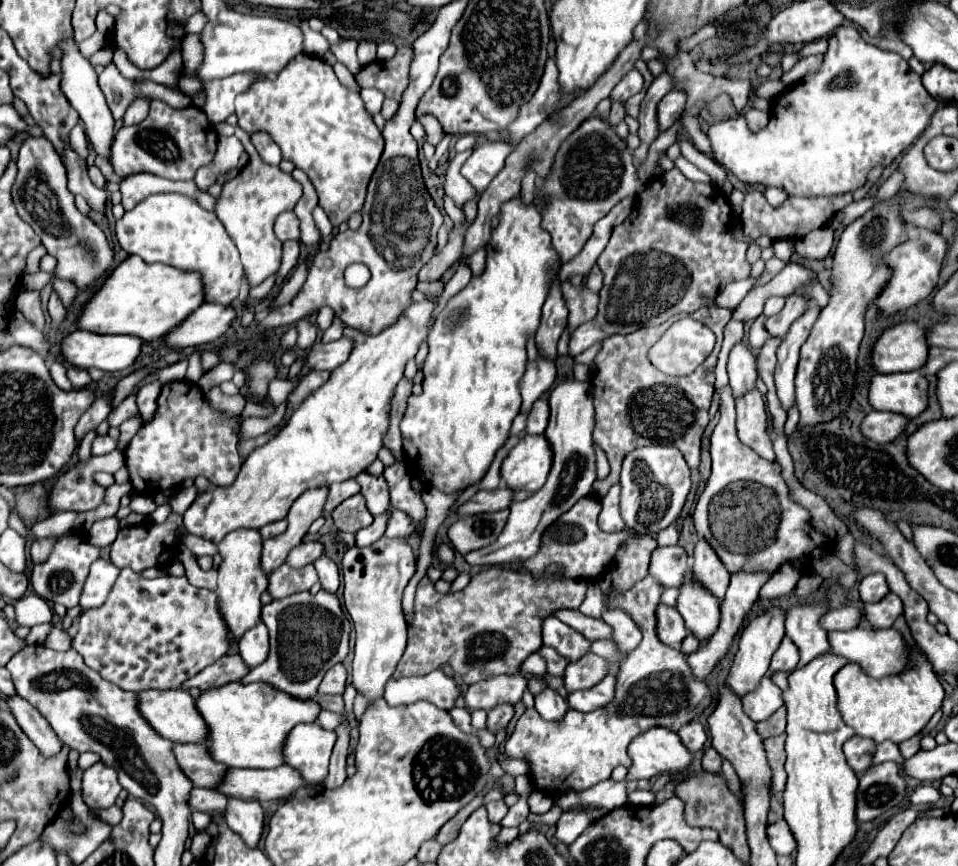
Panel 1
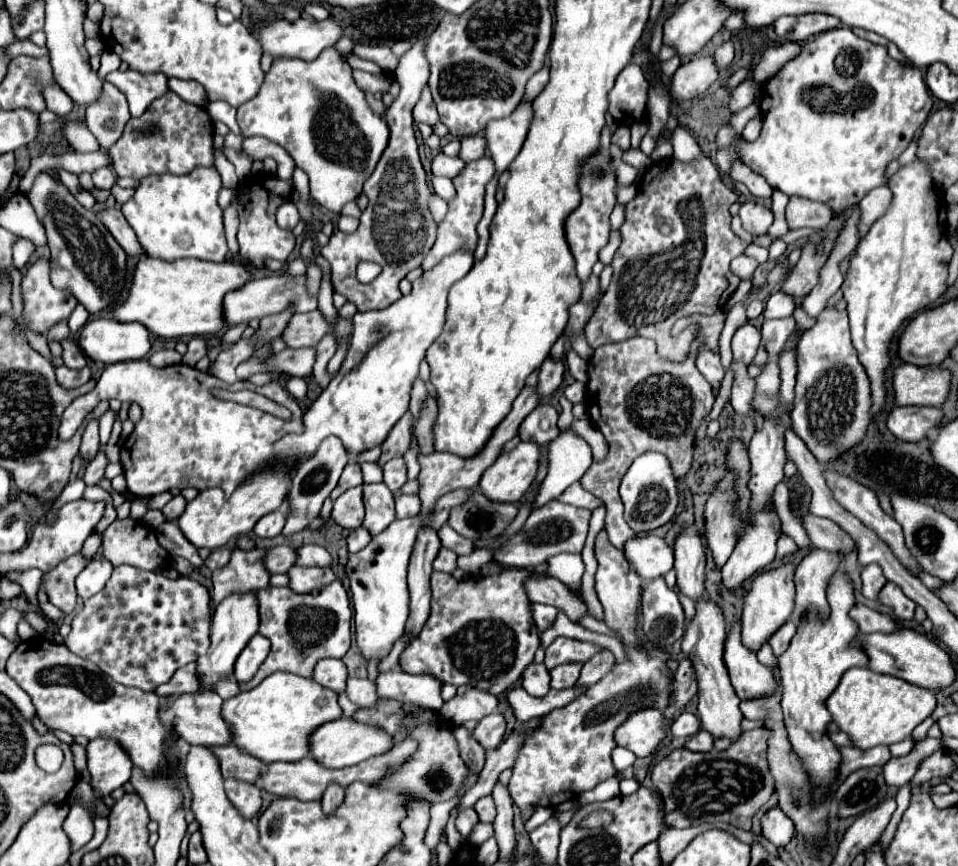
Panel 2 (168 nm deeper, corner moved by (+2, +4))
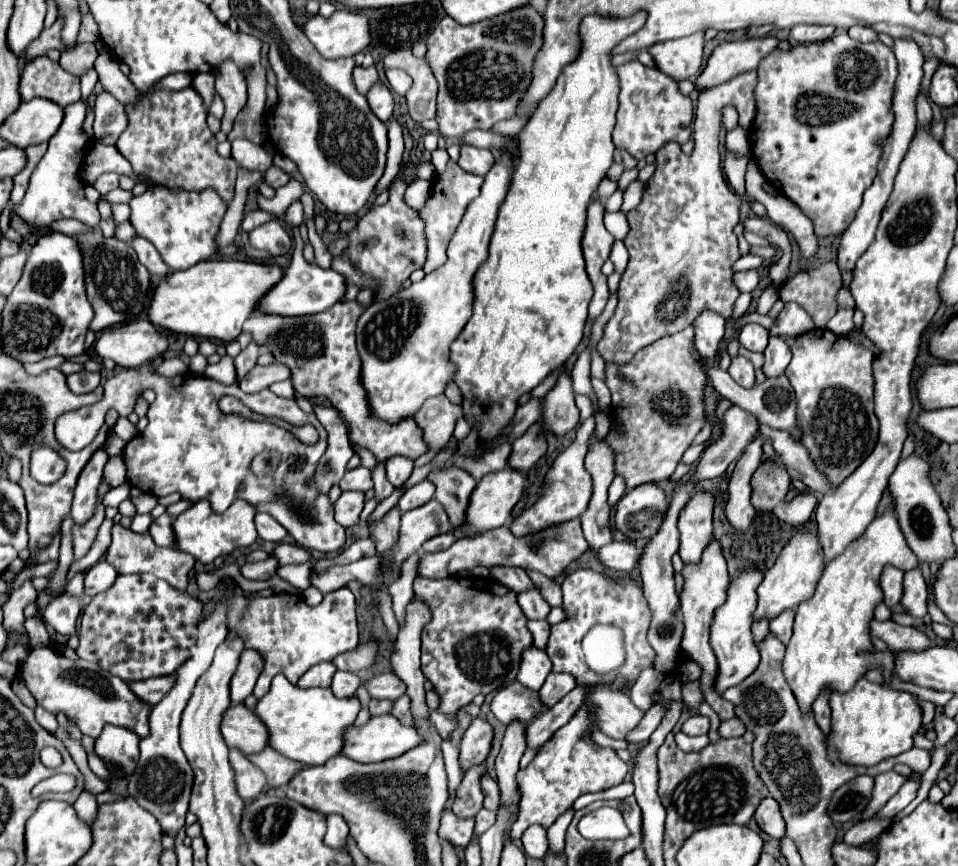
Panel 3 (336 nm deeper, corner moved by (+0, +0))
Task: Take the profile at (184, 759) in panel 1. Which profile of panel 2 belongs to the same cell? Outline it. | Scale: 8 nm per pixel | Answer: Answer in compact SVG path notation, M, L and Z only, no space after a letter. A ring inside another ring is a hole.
M235 744L213 748L213 752L221 760L221 770L225 778L239 778L257 784L259 776L263 774L263 768L267 766L263 764L263 760L255 760L255 756L247 756L245 752L239 752Z

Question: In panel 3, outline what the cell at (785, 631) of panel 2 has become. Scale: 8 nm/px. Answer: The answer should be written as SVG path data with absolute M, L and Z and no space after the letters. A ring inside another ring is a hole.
M783 612L783 616L777 616L777 620L771 622L771 632L783 644L787 644L791 640L791 634L793 634L793 618L795 618L795 612Z

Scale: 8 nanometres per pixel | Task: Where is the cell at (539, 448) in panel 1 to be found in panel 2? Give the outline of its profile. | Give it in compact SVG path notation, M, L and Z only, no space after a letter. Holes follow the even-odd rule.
M521 442L511 452L503 452L483 472L481 492L501 504L521 502L537 476L539 456L539 446L533 442Z

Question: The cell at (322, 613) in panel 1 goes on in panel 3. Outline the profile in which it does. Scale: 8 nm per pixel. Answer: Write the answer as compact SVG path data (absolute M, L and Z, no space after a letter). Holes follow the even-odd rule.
M339 588L325 594L319 606L307 606L299 594L271 594L267 598L247 598L243 594L226 599L228 607L227 626L237 630L245 640L245 648L255 648L265 656L265 668L255 684L253 696L261 698L269 692L269 684L275 674L287 676L293 684L319 662L333 660L341 652L355 650L359 644L355 596L349 588Z

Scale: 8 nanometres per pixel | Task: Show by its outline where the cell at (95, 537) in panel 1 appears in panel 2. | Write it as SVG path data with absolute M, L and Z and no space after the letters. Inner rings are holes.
M91 534L91 536L85 540L81 554L83 554L87 560L91 560L91 558L97 554L99 546L101 546L101 536L99 536L99 534Z

